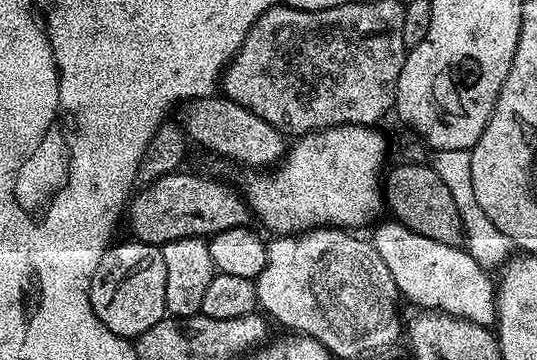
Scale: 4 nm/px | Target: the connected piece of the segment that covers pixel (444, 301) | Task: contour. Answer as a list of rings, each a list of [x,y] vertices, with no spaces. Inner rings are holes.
[[[395,222],[375,225],[376,233],[370,242],[378,250],[378,258],[386,262],[396,289],[401,297],[420,310],[445,312],[459,320],[469,320],[485,326],[496,322],[496,284],[490,277],[489,269],[484,268],[463,247],[446,246],[434,242],[434,238],[422,238],[406,226]]]

